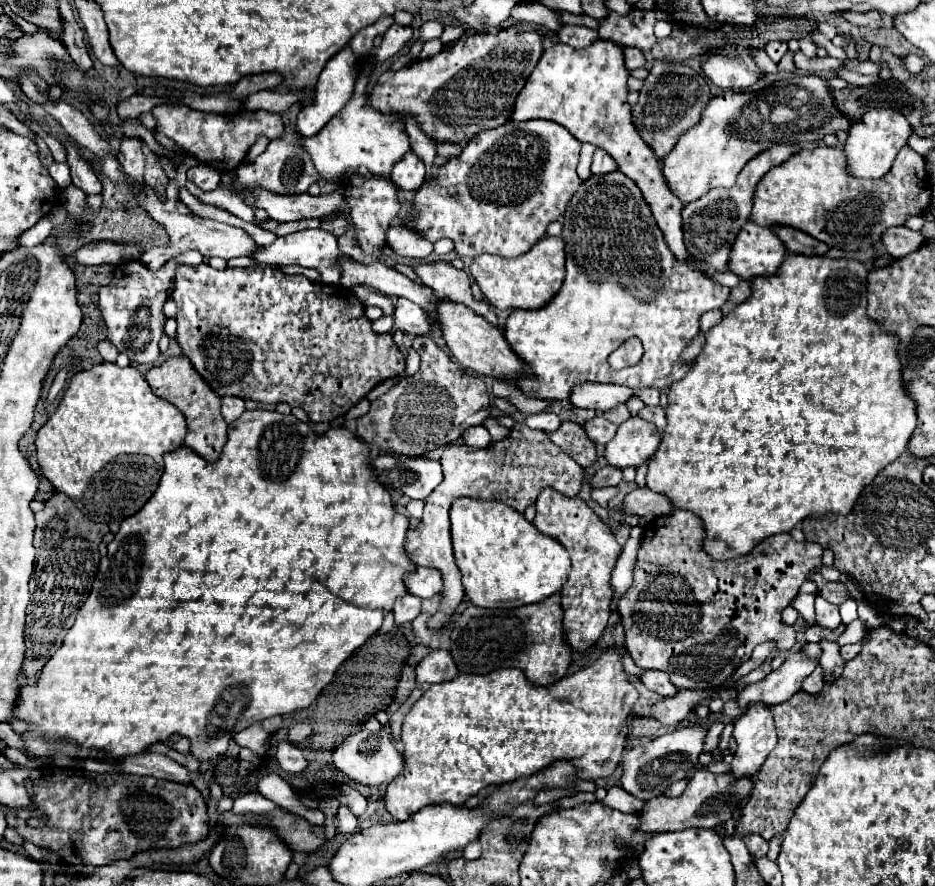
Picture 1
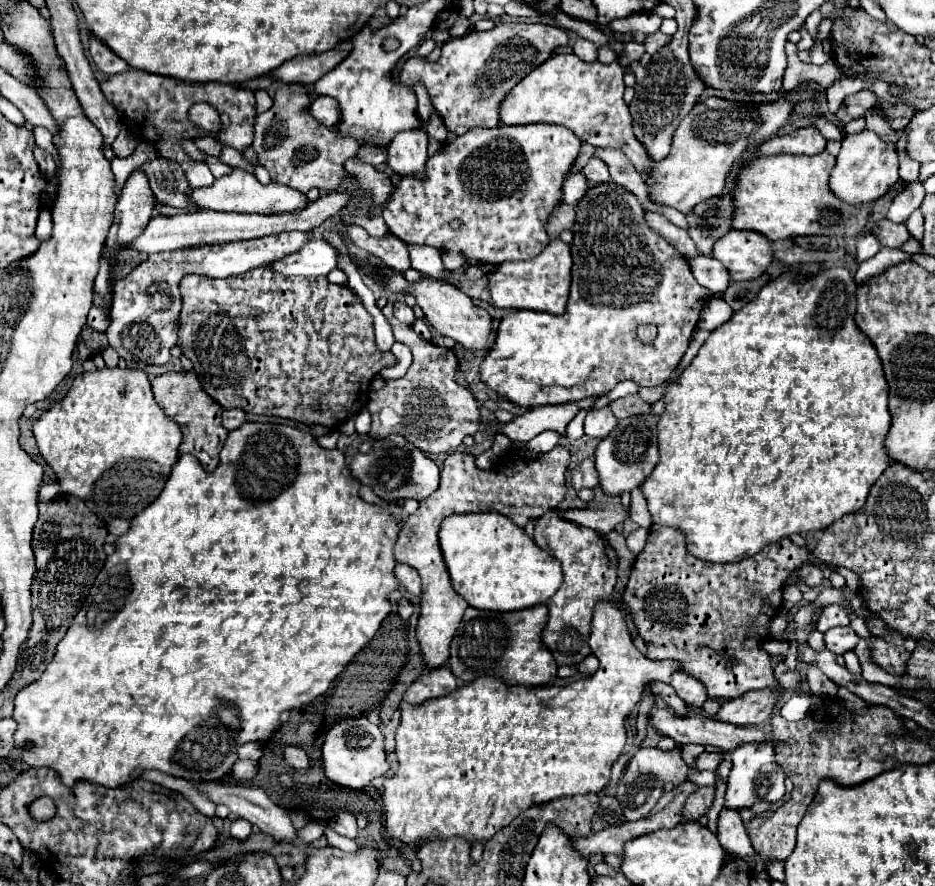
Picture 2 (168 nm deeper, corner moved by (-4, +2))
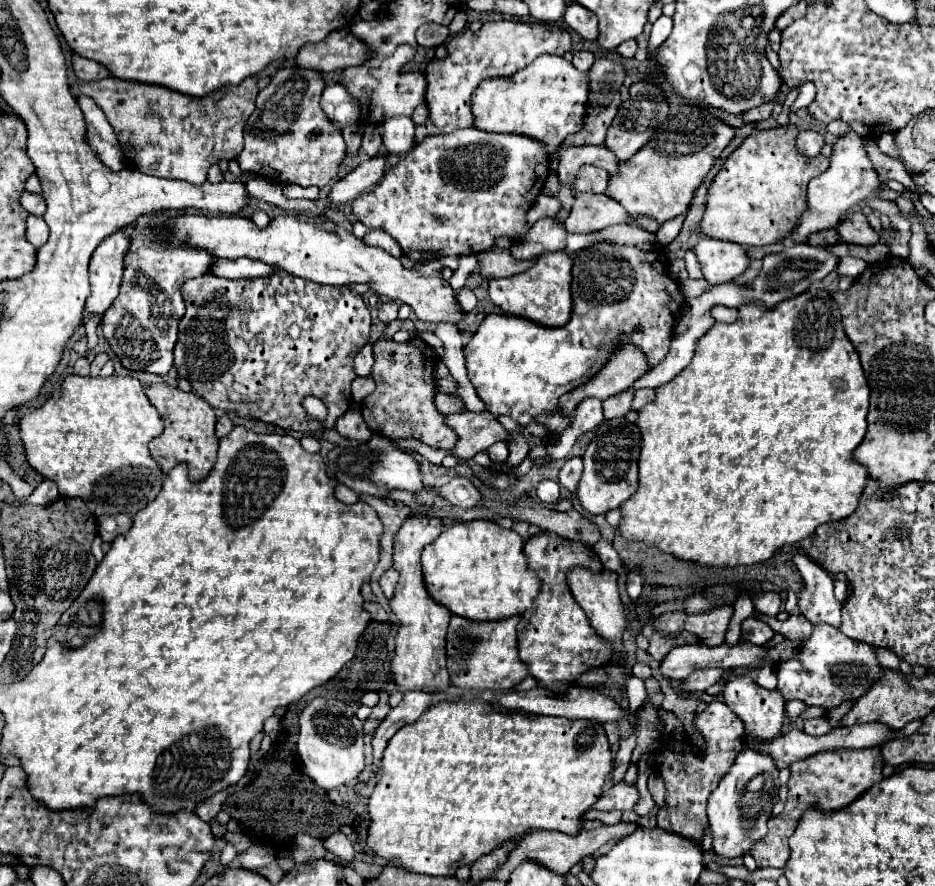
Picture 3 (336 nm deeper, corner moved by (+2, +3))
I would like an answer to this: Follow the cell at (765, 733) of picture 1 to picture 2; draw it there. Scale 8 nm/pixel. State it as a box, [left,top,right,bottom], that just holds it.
[724,744,784,810]

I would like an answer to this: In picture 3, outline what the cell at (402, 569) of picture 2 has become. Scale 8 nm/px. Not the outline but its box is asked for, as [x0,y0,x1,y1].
[380,569,398,599]

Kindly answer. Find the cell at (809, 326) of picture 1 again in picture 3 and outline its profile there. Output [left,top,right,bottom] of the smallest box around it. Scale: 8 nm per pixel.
[620,291,870,567]

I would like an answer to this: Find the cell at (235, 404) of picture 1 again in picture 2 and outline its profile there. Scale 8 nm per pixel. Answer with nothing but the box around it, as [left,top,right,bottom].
[222,408,246,430]

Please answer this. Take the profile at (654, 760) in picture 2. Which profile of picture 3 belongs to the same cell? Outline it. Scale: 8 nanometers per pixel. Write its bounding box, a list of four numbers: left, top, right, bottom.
[596,781,640,811]

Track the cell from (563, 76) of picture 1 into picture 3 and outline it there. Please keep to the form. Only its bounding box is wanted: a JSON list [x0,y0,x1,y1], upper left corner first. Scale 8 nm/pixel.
[472,55,588,153]

